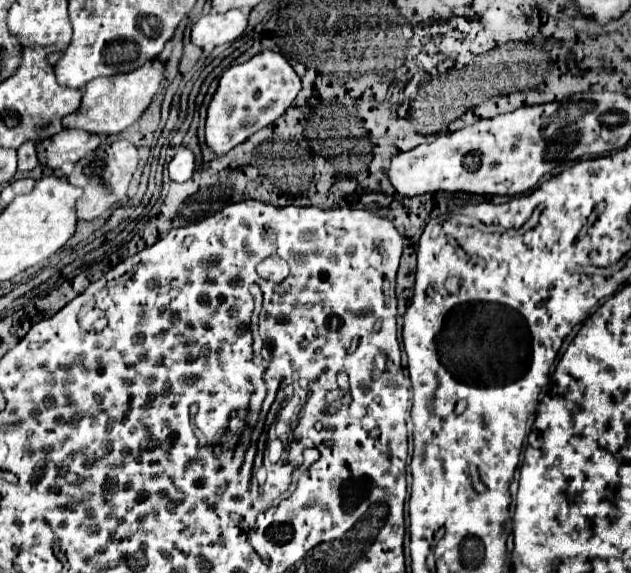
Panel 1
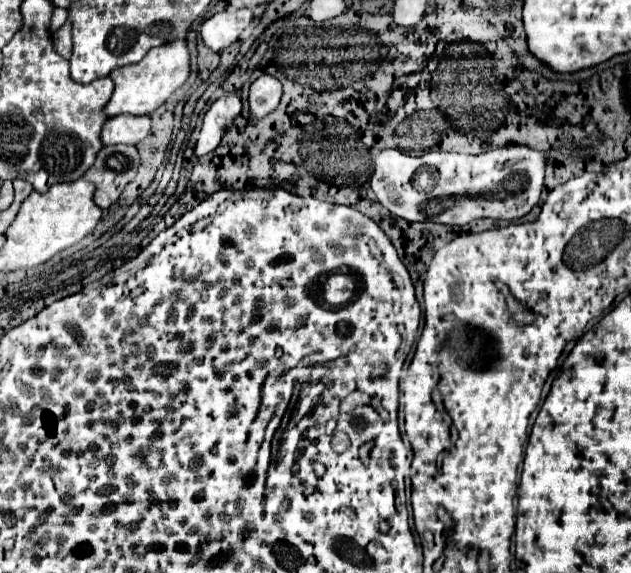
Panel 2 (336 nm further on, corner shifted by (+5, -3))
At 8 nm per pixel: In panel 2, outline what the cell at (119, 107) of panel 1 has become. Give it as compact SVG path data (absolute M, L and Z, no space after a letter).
M184 39L168 43L166 47L150 49L146 59L142 59L142 63L122 67L110 73L110 79L114 81L114 93L110 101L104 105L106 117L116 117L120 113L130 113L130 115L152 113L188 79L188 73L190 73L190 55Z

